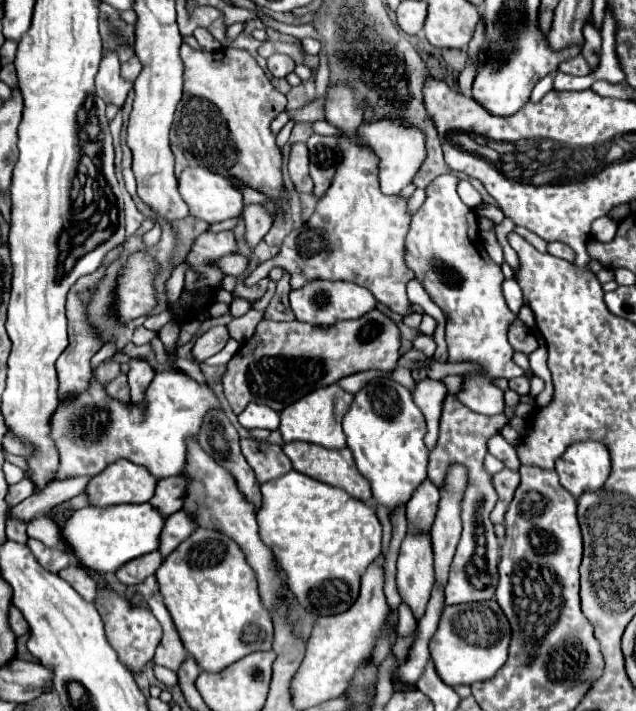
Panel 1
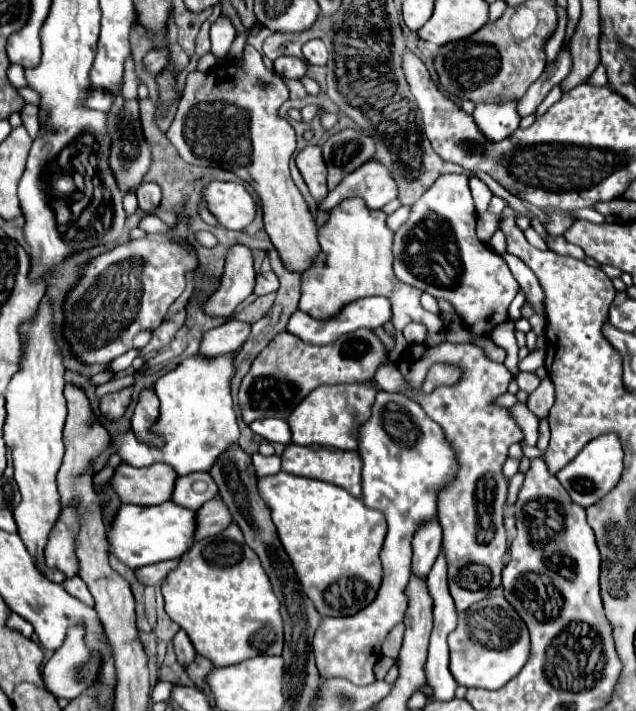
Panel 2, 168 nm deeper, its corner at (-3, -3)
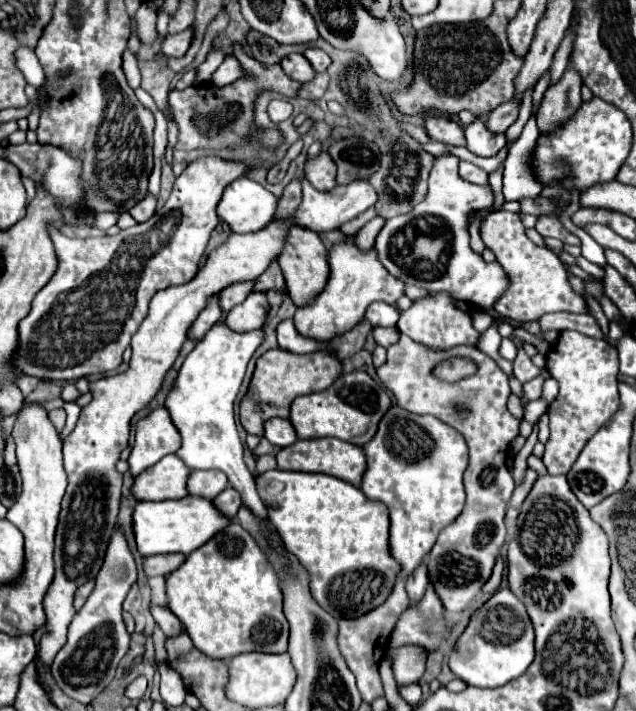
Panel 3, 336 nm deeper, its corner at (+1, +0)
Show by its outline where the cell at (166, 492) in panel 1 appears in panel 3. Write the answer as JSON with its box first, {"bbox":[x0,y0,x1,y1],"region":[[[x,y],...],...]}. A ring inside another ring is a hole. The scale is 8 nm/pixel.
{"bbox":[188,470,228,498],"region":[[[194,470],[188,478],[190,494],[200,494],[204,498],[216,498],[226,486],[228,486],[228,478],[220,470]]]}

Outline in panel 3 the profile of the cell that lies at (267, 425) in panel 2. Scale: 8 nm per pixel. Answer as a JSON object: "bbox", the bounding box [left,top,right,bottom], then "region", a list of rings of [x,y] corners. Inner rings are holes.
{"bbox":[264,418,298,446],"region":[[[272,418],[264,424],[264,436],[274,444],[274,446],[290,446],[298,440],[294,426],[290,424],[290,420],[282,420],[282,418]]]}

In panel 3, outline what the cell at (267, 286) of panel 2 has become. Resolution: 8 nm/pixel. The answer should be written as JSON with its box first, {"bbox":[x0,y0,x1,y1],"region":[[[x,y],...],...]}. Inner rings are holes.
{"bbox":[218,282,254,314],"region":[[[238,282],[238,284],[232,284],[226,290],[222,290],[220,292],[220,302],[218,302],[220,310],[224,314],[228,314],[232,306],[240,304],[252,292],[252,286],[254,286],[254,282]]]}

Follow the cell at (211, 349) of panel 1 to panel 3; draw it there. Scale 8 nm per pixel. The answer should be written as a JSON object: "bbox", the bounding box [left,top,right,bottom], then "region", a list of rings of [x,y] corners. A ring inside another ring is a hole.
{"bbox":[224,292,268,332],"region":[[[250,292],[248,298],[234,306],[224,322],[228,322],[228,326],[232,326],[232,330],[236,332],[248,332],[254,328],[262,328],[268,316],[268,298],[266,292]]]}

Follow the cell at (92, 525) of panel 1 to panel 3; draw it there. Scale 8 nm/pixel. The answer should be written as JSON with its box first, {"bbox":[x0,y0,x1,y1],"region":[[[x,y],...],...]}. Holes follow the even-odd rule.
{"bbox":[134,496,234,556],"region":[[[186,496],[182,500],[164,500],[164,502],[138,502],[134,510],[134,534],[142,556],[170,554],[170,552],[190,554],[196,548],[204,546],[214,534],[218,534],[232,522],[234,522],[232,518],[226,518],[214,506],[214,502],[204,496]]]}

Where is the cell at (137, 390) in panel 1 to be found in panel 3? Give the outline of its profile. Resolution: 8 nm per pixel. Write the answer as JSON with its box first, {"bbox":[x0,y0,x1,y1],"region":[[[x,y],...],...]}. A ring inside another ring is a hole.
{"bbox":[128,408,182,478],"region":[[[156,408],[150,412],[150,416],[140,420],[136,426],[136,442],[128,458],[132,476],[136,478],[166,454],[174,454],[180,448],[180,442],[182,438],[172,424],[168,410]]]}

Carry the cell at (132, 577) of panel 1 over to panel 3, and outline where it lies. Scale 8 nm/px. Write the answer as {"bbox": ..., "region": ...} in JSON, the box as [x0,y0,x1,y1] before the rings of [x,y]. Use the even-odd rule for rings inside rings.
{"bbox":[144,554,186,576],"region":[[[154,554],[144,560],[144,570],[146,576],[158,576],[158,574],[168,576],[180,564],[184,564],[184,560],[186,560],[184,554]]]}

